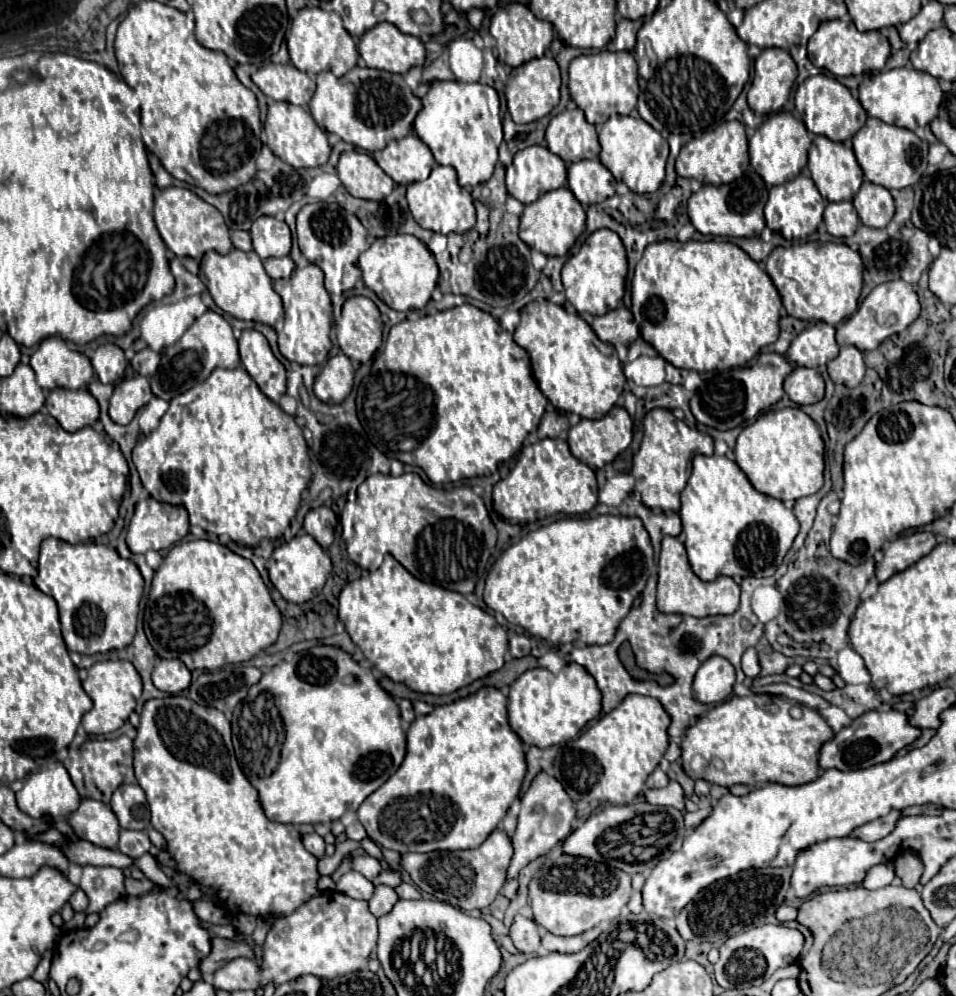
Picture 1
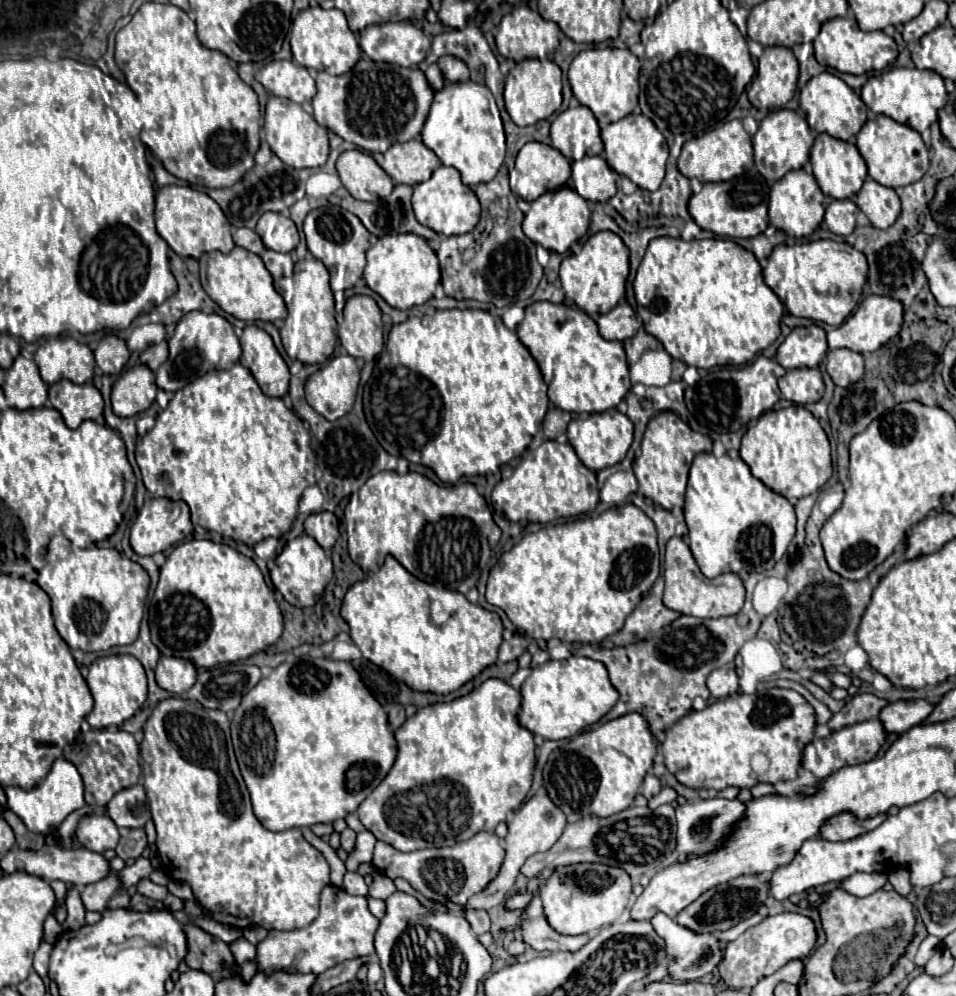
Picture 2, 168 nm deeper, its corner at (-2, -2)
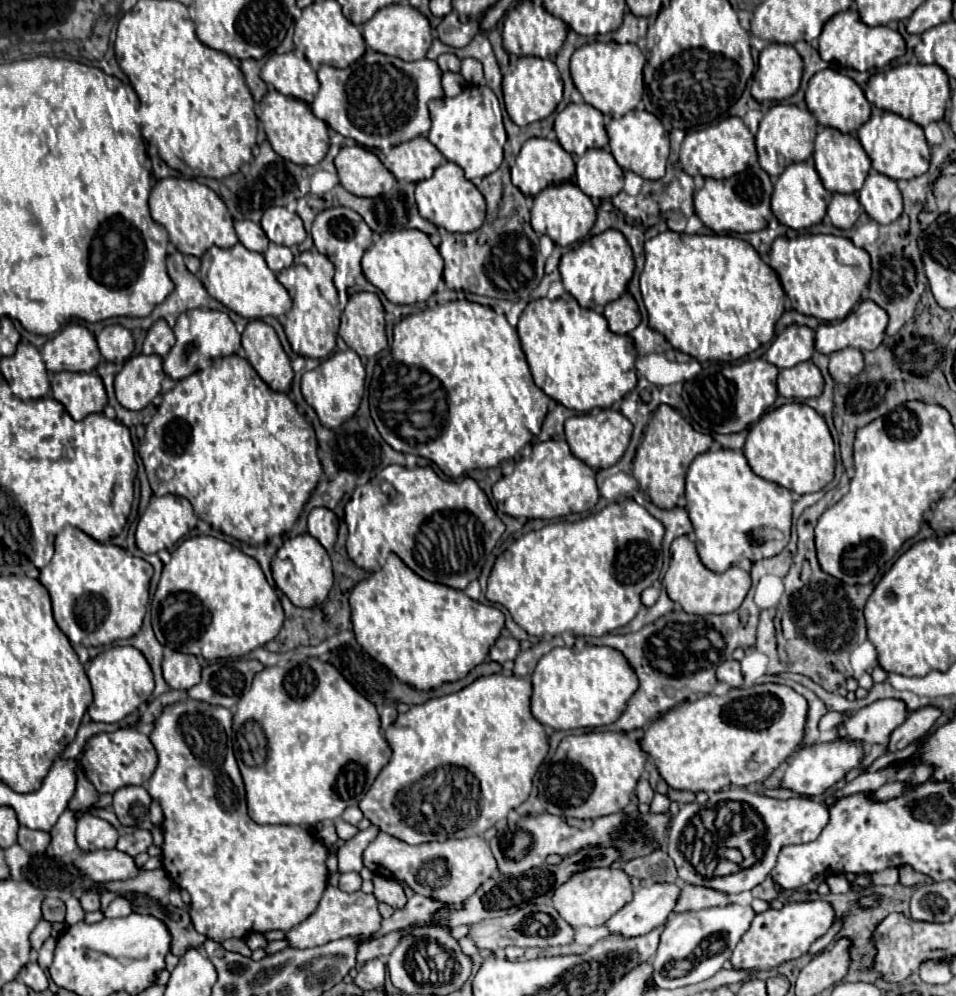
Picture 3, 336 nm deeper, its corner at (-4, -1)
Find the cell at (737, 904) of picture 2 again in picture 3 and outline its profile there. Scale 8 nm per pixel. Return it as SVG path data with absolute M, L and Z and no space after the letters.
M683 883L683 897L679 897L675 913L699 911L699 909L709 909L709 907L725 907L729 903L731 903L731 899L723 891Z

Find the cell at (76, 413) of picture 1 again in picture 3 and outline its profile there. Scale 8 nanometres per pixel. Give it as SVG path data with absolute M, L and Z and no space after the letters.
M55 373L51 389L55 399L75 421L81 421L91 413L103 413L103 407L107 405L107 393L97 373Z

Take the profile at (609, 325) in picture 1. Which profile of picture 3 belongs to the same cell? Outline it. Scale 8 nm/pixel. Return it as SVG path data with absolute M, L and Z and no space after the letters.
M623 293L623 297L619 297L619 301L611 301L611 305L605 305L603 315L609 323L609 329L617 335L627 335L641 321L639 307L629 293Z

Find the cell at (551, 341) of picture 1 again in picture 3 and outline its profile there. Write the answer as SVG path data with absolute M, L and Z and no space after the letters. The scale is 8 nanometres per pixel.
M573 297L531 301L517 331L537 387L567 409L587 413L593 407L611 407L637 385L633 339L611 333L603 315L581 309Z

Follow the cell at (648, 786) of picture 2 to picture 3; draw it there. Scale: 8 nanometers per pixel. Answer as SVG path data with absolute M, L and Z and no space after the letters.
M641 779L639 785L637 785L637 797L639 797L639 801L641 801L641 803L651 803L653 795L655 795L655 791L653 791L653 787L649 785L649 781L647 781L647 779Z

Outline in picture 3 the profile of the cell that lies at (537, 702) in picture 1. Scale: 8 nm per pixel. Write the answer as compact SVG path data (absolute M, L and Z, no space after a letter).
M583 645L581 649L555 647L541 657L531 683L531 713L541 725L547 725L555 731L613 723L619 713L623 713L627 699L639 685L633 669L619 651L593 645Z

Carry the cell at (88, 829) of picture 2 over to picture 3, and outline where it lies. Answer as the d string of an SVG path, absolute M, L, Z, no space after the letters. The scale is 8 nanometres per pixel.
M85 813L77 821L77 845L81 851L97 851L97 849L115 849L119 833L115 827L91 813Z

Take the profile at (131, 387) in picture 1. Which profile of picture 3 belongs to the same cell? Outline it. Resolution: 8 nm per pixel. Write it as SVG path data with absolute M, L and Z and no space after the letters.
M135 355L125 361L115 377L117 401L129 411L141 411L159 395L163 379L161 357Z

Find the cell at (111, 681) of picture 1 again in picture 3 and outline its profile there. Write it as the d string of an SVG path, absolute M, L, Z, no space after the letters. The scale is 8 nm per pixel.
M111 647L103 653L99 653L89 669L87 677L93 687L93 703L89 707L89 717L91 721L101 721L101 723L119 723L127 715L135 713L141 703L145 703L151 693L153 693L153 673L151 667L147 665L147 659L139 649L135 647Z

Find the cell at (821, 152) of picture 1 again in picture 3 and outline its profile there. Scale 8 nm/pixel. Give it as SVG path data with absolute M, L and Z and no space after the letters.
M823 127L815 139L815 169L823 181L823 187L831 193L857 193L863 187L863 181L871 169L871 161L857 139L851 135L839 133L837 129Z

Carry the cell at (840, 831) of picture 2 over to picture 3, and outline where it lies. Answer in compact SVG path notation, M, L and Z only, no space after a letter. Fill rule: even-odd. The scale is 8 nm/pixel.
M733 787L733 789L711 793L705 807L699 803L681 805L681 809L673 817L671 829L669 829L669 857L675 861L679 877L683 881L687 881L691 885L703 885L703 887L711 887L711 889L719 889L729 895L735 895L735 893L749 891L755 885L763 883L765 877L775 867L779 851L785 845L799 845L799 843L815 841L815 837L819 837L819 833L827 827L827 823L829 823L829 809L823 803L815 803L807 797L779 801L779 799L769 799L769 797L751 793L743 787ZM709 831L713 831L713 837L717 837L717 839L713 839L715 843L737 849L741 853L745 851L743 859L747 857L749 863L741 865L741 869L737 873L729 873L729 875L721 875L721 877L701 875L697 871L697 867L691 863L691 853L693 851L709 851Z

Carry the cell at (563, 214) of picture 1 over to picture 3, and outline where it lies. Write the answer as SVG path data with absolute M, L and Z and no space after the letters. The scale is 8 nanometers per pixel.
M561 183L561 185L549 185L543 193L535 197L535 203L531 207L531 227L539 235L549 235L553 243L561 247L569 247L583 237L589 235L593 223L595 223L595 207L591 199L575 185L575 183Z

